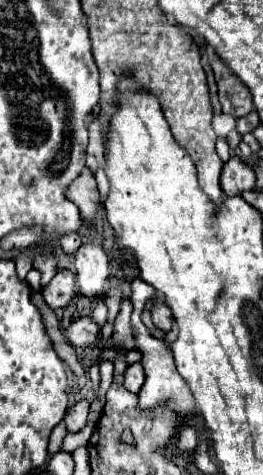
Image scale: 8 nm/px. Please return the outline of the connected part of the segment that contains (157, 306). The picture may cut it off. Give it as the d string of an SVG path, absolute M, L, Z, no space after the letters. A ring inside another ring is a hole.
M160 296L154 300L152 320L154 320L154 324L156 324L160 330L164 330L164 332L168 332L168 330L172 328L172 324L170 324L170 308L162 302Z

